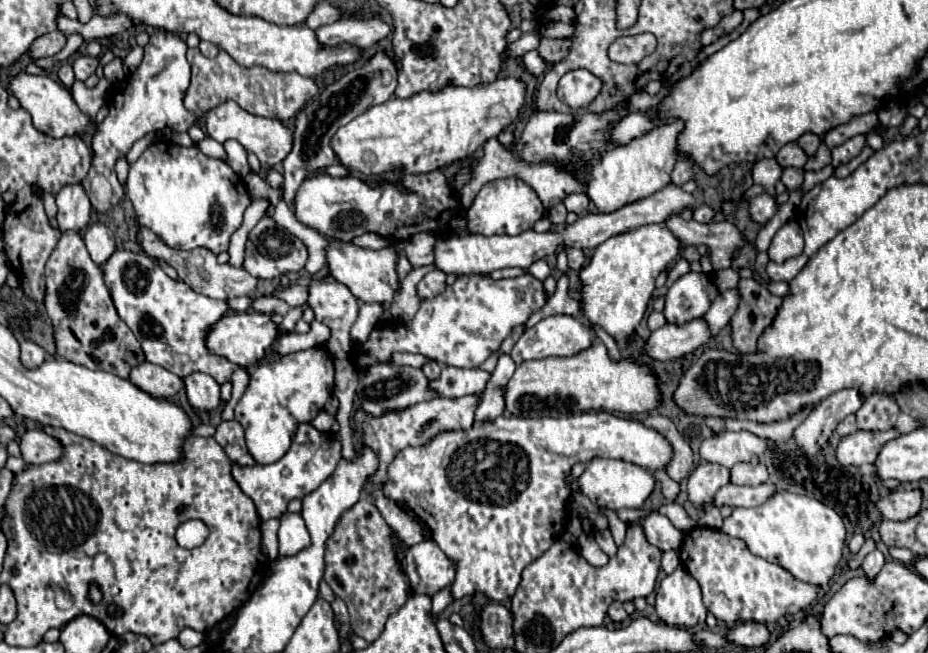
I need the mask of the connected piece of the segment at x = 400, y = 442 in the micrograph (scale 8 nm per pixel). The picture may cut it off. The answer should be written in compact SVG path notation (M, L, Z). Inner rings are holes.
M464 396L462 400L442 400L442 398L432 398L426 402L418 402L414 406L408 406L404 410L386 410L380 416L372 416L364 412L362 408L356 408L352 414L354 422L354 432L356 438L360 440L358 452L362 446L368 446L376 452L378 456L378 468L376 472L368 478L372 486L382 486L388 478L388 464L396 458L396 454L408 446L424 446L428 444L430 438L434 438L440 432L448 430L466 430L474 422L474 408L478 406L478 400L474 396Z

